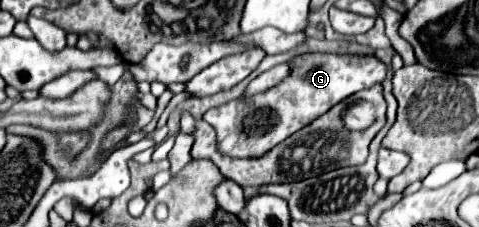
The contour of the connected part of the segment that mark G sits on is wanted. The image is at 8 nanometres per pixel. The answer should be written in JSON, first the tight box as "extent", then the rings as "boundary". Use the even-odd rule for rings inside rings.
{"extent":[203,54,387,158],"boundary":[[[305,54],[295,58],[293,74],[261,96],[251,100],[239,98],[203,114],[203,120],[217,132],[217,150],[233,158],[259,158],[269,148],[289,138],[293,132],[323,116],[331,106],[347,96],[381,84],[387,66],[375,56],[337,56],[337,54]]]}

